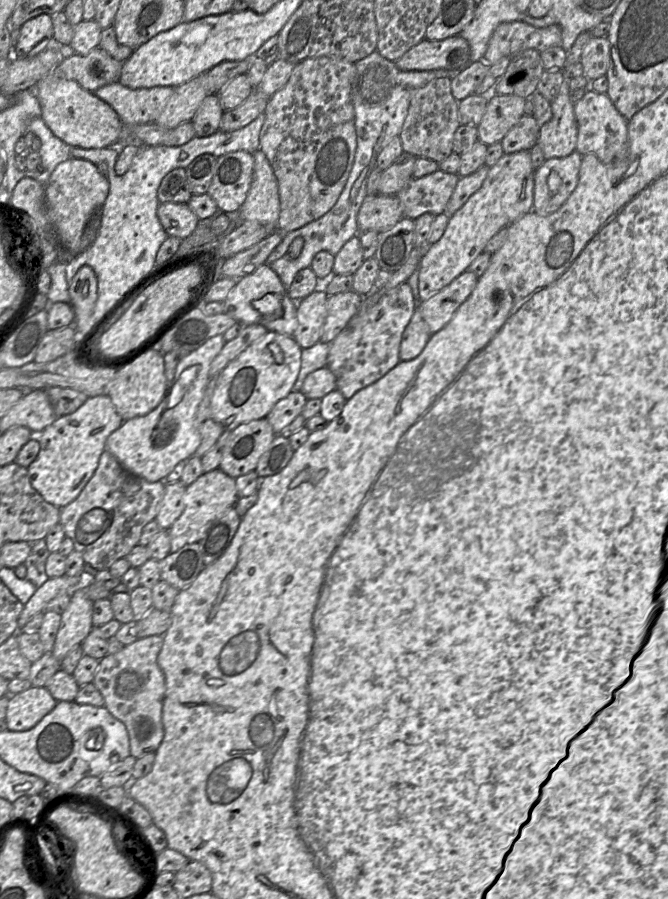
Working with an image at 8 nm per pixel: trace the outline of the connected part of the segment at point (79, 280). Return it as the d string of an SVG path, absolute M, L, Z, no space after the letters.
M82 266L75 274L69 286L69 295L75 318L89 318L98 298L97 277L90 266Z

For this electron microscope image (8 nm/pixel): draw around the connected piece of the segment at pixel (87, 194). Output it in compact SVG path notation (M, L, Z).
M70 157L54 169L45 185L46 211L55 233L66 246L77 248L80 253L83 234L93 215L104 205L109 188L109 179L86 159Z

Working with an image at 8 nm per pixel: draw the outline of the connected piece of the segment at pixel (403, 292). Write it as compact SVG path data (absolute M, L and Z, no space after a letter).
M407 281L390 290L384 290L384 286L374 290L384 292L380 300L365 312L359 309L330 343L327 367L336 378L336 390L347 400L378 381L400 362L402 335L418 305Z

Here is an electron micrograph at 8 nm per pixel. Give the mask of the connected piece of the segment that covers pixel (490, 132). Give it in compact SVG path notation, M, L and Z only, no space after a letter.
M517 95L488 96L488 105L478 124L478 140L490 146L501 142L508 132L525 115L526 99Z

